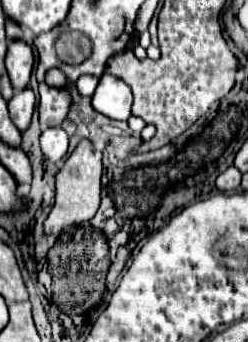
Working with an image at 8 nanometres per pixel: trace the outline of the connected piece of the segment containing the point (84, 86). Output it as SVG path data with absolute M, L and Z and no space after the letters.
M82 75L78 81L76 81L76 87L82 95L92 95L94 89L98 85L98 77L90 77L90 75Z

